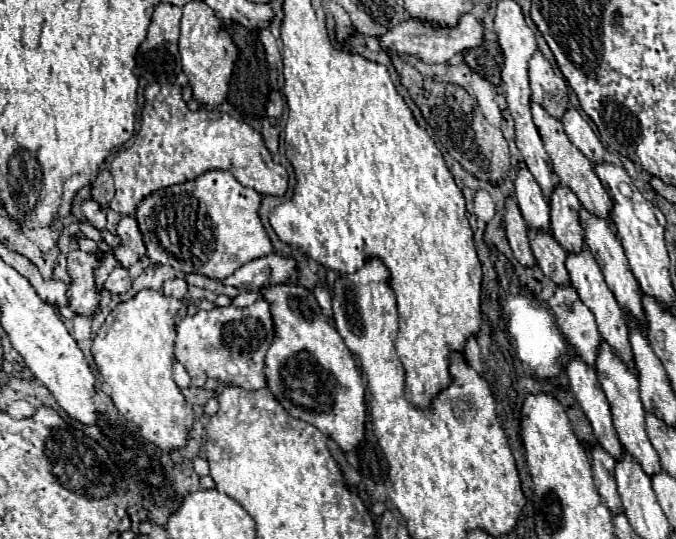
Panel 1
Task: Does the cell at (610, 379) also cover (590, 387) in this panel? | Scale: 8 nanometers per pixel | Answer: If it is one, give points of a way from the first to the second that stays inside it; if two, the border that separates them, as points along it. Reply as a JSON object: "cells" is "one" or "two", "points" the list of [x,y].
{"cells":"two","points":[[595,369],[602,390],[604,391],[606,398],[608,399],[613,425],[616,429],[618,438],[620,439],[622,446],[624,447],[625,453]]}

